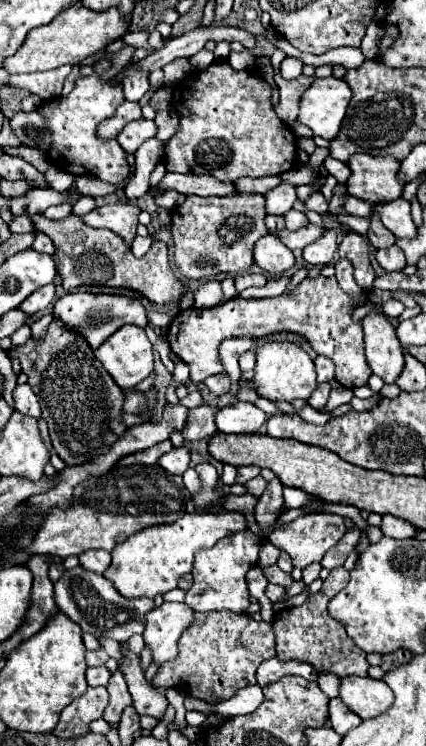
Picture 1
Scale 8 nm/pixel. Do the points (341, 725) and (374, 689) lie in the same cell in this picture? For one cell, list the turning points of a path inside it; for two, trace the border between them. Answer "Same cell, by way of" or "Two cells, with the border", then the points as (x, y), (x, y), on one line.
Two cells, with the border (338, 697), (346, 704), (346, 707), (349, 708), (351, 712), (354, 712), (357, 716), (360, 716), (363, 720)

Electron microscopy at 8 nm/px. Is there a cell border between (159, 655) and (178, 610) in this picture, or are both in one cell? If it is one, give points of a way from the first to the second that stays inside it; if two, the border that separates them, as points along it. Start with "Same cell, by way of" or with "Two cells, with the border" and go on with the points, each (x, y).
Same cell, by way of (174, 633)

